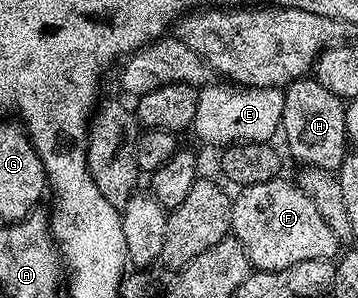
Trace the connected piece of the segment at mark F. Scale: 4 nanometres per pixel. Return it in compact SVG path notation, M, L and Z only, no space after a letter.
M278 176L266 183L251 184L238 193L241 194L238 198L232 199L231 234L245 249L250 267L268 272L286 270L303 260L336 259L339 239L327 228L327 220L319 216L315 200L307 196L296 181L284 182L283 179Z

